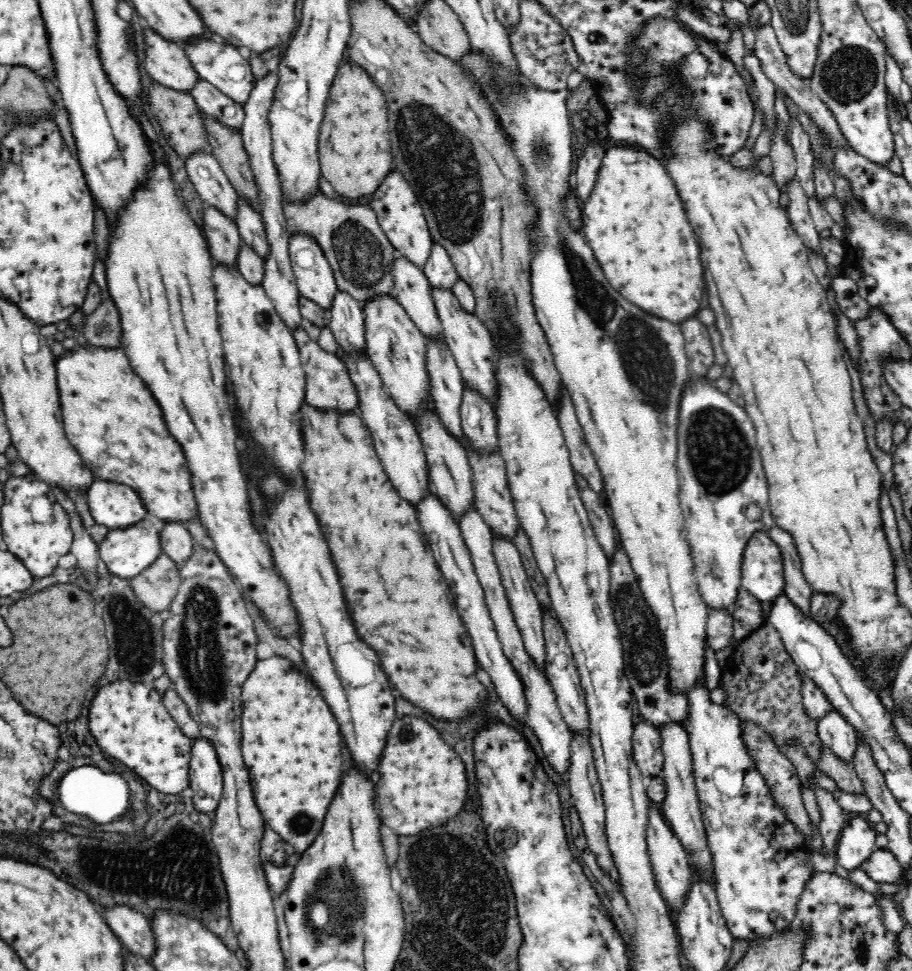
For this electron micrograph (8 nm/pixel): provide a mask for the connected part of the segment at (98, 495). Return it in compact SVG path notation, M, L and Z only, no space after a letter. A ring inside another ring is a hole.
M96 479L86 495L95 522L109 529L128 528L149 518L144 501L128 485Z

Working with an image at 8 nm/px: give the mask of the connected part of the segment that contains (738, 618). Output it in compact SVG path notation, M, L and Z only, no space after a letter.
M738 587L736 600L731 606L734 617L734 634L733 638L737 641L750 636L764 622L763 614L761 614L761 604L752 593L744 587Z

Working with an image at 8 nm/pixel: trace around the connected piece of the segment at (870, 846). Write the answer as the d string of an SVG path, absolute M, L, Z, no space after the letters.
M865 815L847 822L838 839L835 853L840 866L848 871L859 868L862 862L879 849L876 846L876 835L873 824Z

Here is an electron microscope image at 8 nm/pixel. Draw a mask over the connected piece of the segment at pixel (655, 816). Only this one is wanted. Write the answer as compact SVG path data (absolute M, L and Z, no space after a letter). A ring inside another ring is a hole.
M650 800L648 814L648 824L646 830L646 842L648 843L648 853L654 864L654 875L658 881L658 887L662 895L668 899L668 905L674 915L682 906L684 893L689 887L691 881L691 865L688 851L682 846L678 835L674 833L669 821L664 817L661 807L654 801Z

